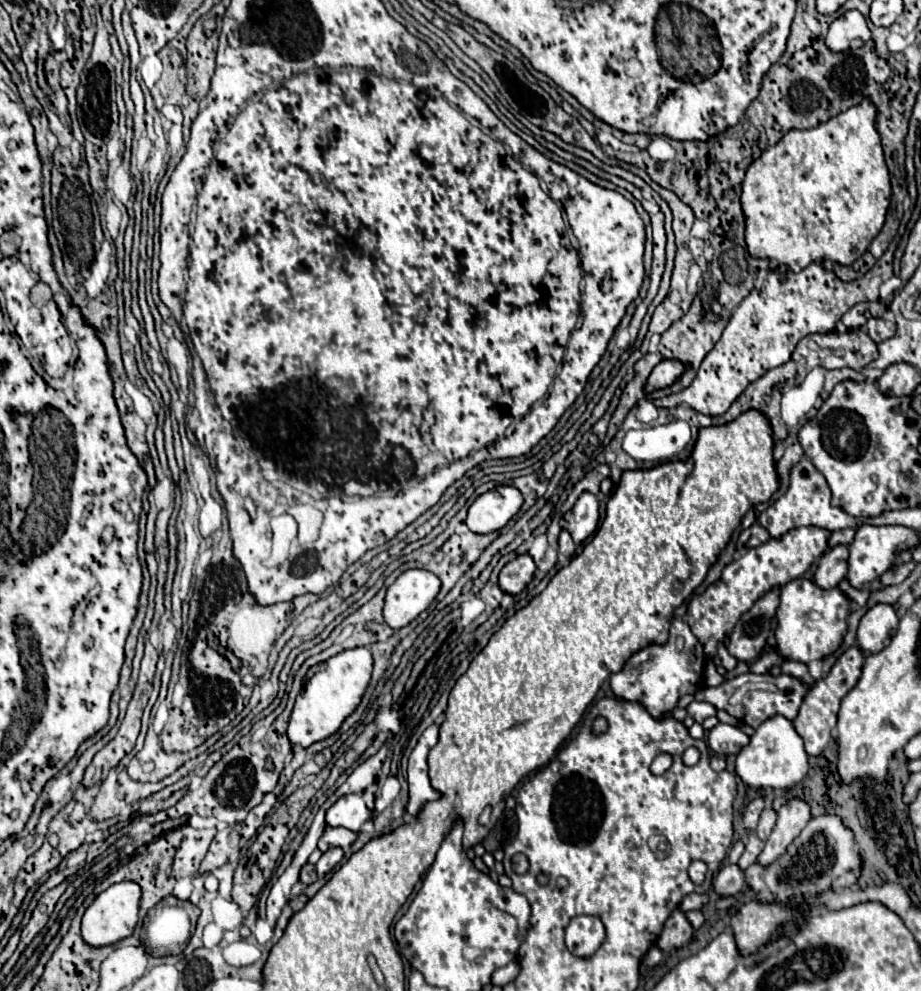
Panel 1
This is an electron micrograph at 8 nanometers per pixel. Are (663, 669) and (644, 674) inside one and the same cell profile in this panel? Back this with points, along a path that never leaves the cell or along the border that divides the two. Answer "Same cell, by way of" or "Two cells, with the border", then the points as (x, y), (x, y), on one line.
Same cell, by way of (653, 674)

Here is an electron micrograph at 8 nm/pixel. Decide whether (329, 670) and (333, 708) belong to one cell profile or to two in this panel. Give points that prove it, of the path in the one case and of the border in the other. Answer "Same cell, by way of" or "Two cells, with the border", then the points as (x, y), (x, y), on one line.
Same cell, by way of (327, 689)

